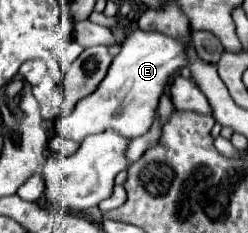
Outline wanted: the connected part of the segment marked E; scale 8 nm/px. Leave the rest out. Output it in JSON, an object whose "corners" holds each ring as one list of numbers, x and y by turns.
{"corners":[[140,28,132,30,122,42,122,50,114,58,100,88,82,98,72,114,58,120,58,134,76,142,82,142,94,132,102,132,102,128,114,128,122,132,122,136,134,138,146,134,156,118,160,96,166,92,166,88,170,88,172,78,180,72,180,68,190,64,190,54,186,48,186,42,162,32,146,32]]}

